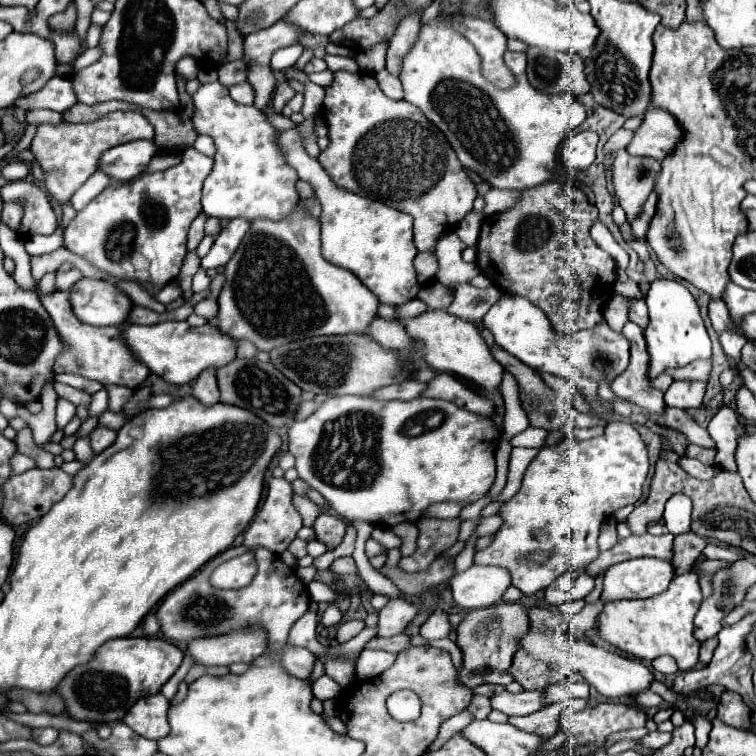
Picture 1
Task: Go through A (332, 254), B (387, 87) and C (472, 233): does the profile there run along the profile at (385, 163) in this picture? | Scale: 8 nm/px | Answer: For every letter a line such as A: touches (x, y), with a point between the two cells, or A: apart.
A: touches (370, 199)
B: touches (383, 91)
C: touches (462, 219)

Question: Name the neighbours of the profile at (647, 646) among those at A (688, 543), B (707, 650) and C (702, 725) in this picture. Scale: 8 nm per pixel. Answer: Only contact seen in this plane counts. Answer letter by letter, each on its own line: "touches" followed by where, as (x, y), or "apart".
A: touches (682, 573)
B: touches (698, 651)
C: apart

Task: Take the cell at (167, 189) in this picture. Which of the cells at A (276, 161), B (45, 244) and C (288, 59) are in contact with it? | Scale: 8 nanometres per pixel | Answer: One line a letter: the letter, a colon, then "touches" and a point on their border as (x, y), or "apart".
A: touches (203, 182)
B: touches (63, 237)
C: apart

